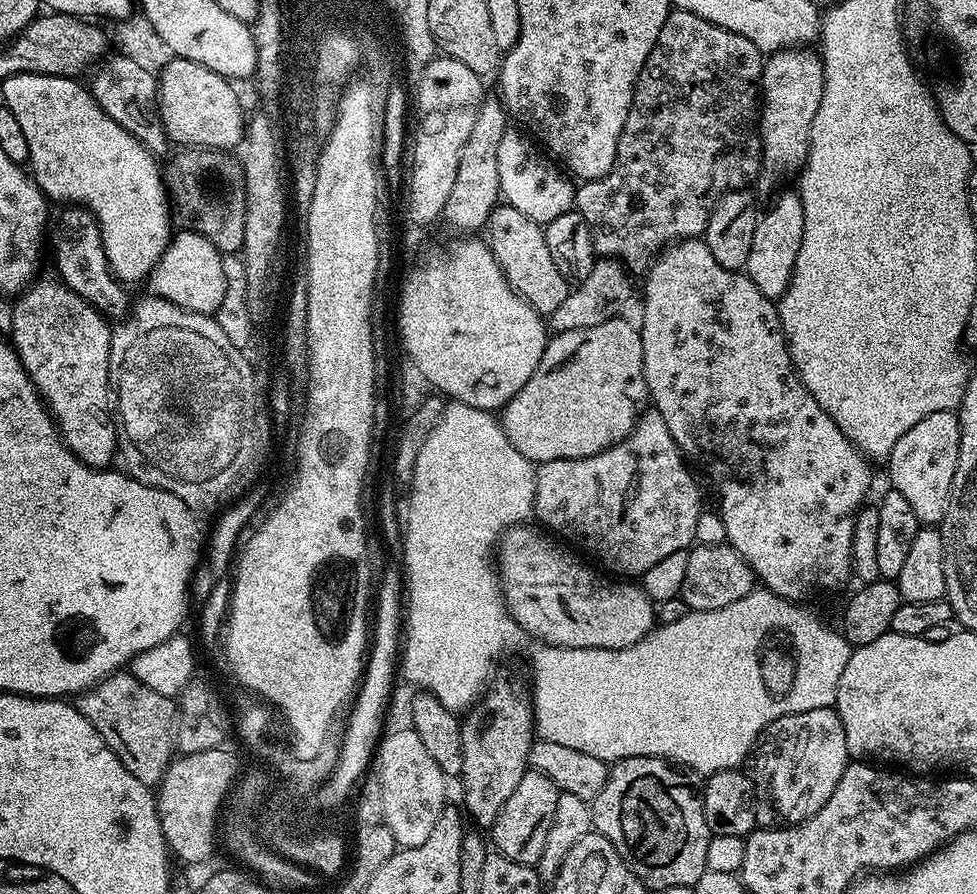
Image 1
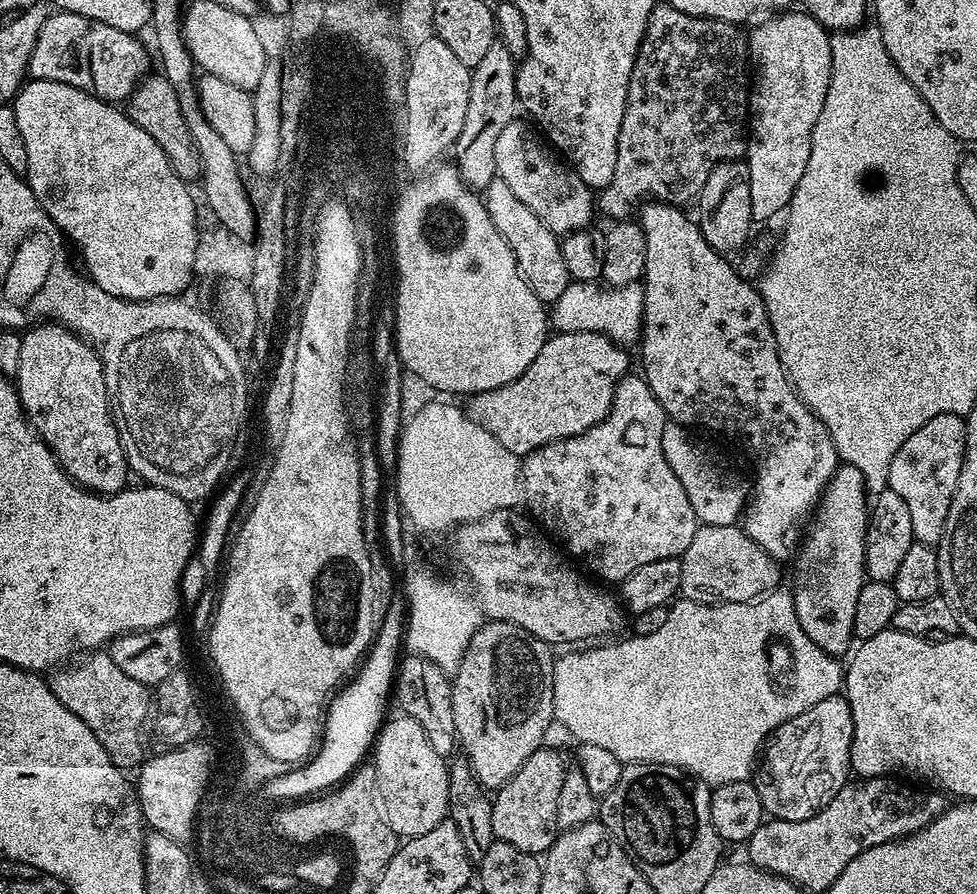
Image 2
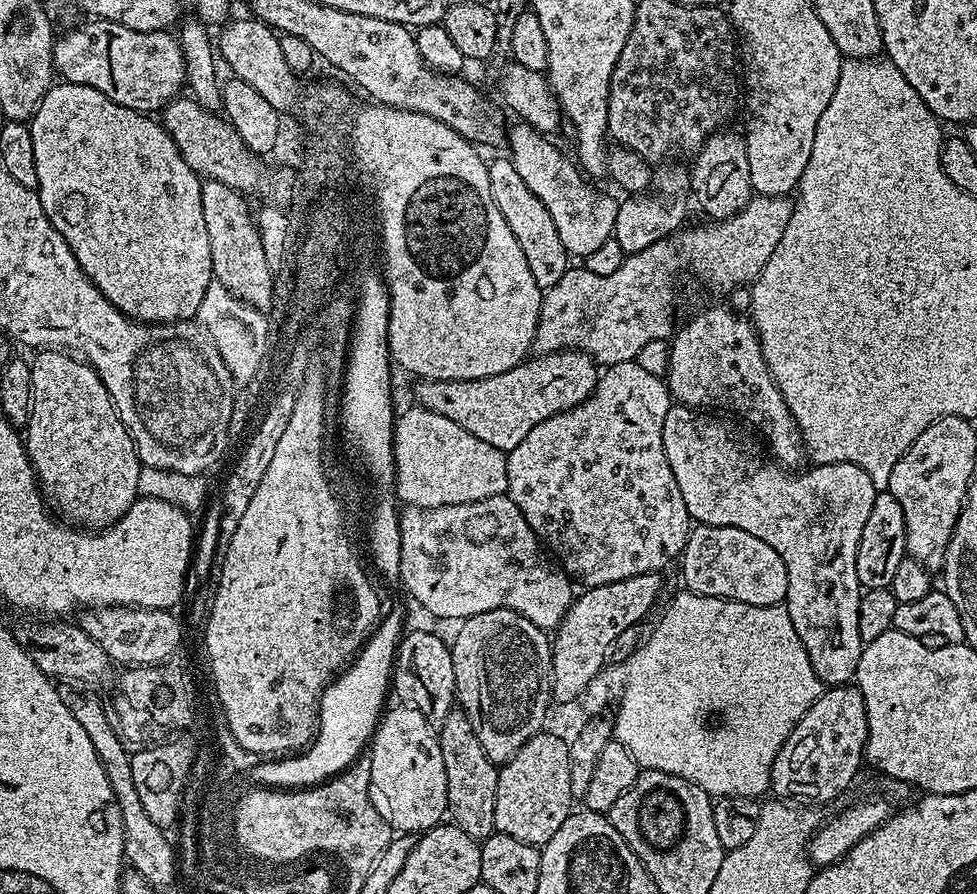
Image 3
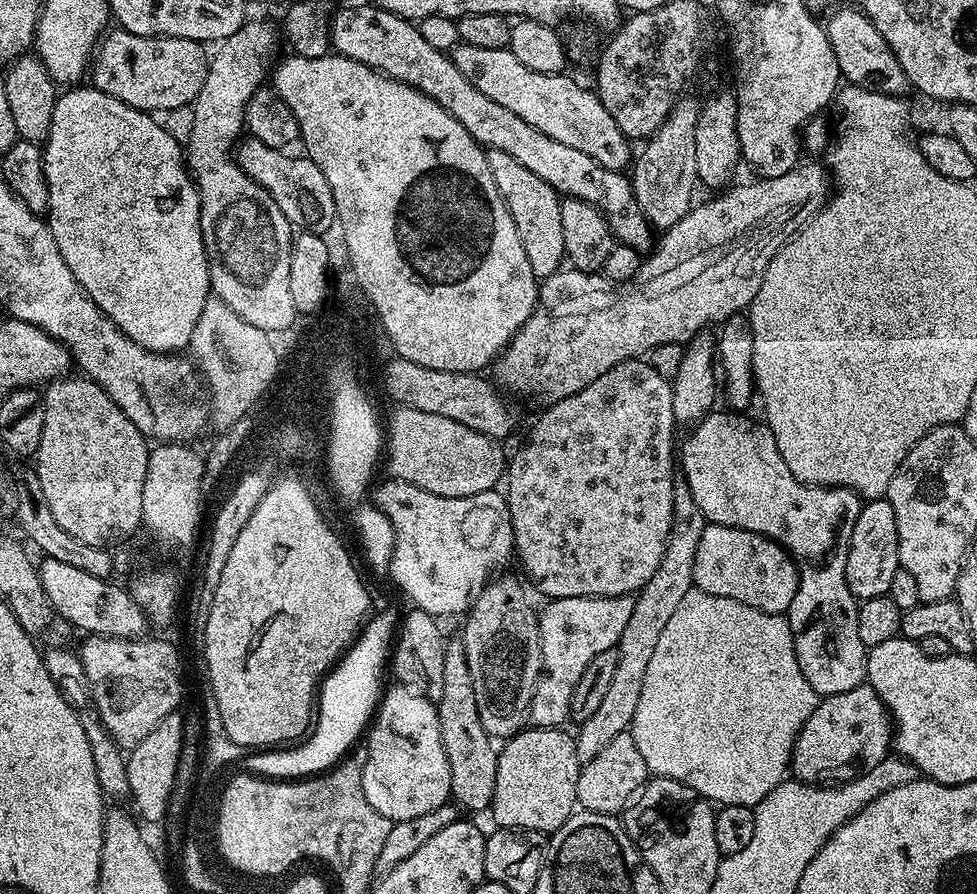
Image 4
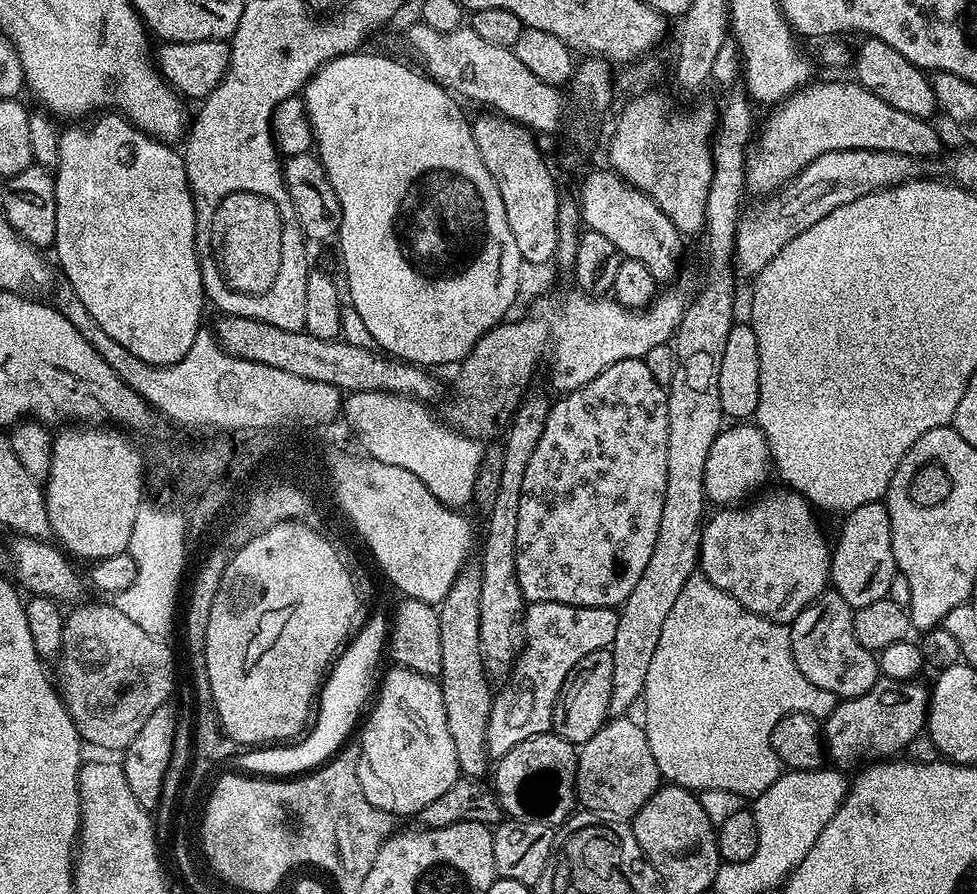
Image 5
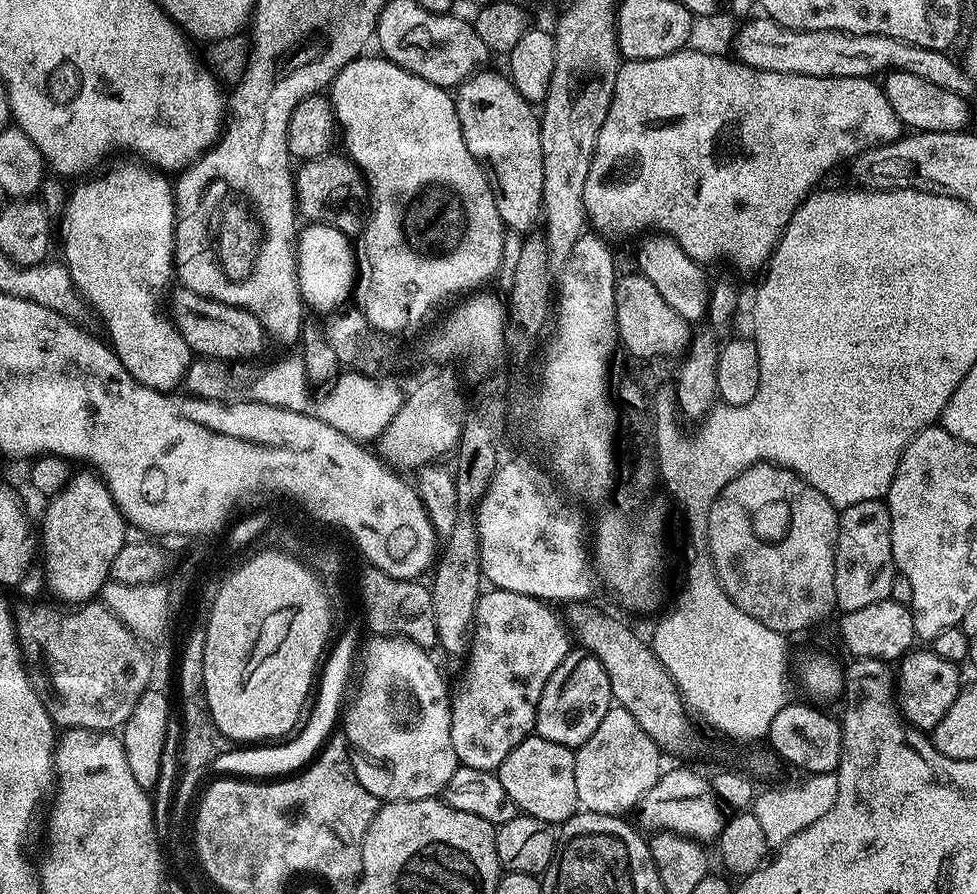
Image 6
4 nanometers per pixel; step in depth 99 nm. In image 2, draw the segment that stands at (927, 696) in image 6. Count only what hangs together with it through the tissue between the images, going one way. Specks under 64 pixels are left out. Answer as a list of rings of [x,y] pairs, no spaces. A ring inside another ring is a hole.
[[[840,694],[810,706],[806,714],[775,728],[766,741],[768,756],[761,755],[754,768],[754,783],[765,813],[773,820],[802,822],[822,811],[849,783],[853,734],[850,706]]]

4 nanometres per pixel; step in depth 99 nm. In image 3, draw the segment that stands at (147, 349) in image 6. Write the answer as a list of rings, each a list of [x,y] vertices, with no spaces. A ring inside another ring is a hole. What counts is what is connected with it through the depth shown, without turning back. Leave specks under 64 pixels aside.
[[[56,82],[46,94],[46,98],[42,98],[38,110],[31,118],[30,127],[34,138],[34,166],[38,170],[38,186],[35,191],[40,194],[42,210],[46,210],[46,218],[50,218],[54,230],[62,234],[74,258],[78,258],[82,270],[92,279],[94,286],[102,290],[102,294],[118,311],[125,312],[137,322],[173,324],[175,320],[193,319],[198,306],[202,306],[202,294],[206,294],[206,286],[214,282],[210,234],[206,234],[206,218],[202,214],[202,180],[194,170],[190,170],[190,166],[186,166],[186,158],[164,129],[163,123],[151,115],[135,112],[126,106],[118,106],[118,102],[90,86]]]

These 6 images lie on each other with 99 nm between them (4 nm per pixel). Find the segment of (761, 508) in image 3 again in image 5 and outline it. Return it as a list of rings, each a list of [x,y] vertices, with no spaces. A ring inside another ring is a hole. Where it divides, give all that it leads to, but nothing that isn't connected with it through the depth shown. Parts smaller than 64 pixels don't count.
[[[736,422],[730,427],[733,428],[724,426],[720,429],[705,462],[704,492],[716,506],[739,505],[749,494],[765,487],[763,484],[768,480],[768,468],[770,472],[768,443],[762,430],[752,422]],[[825,590],[790,625],[792,653],[794,662],[798,662],[798,670],[802,670],[802,674],[806,674],[806,678],[814,682],[814,686],[830,690],[830,694],[838,698],[866,694],[881,675],[877,657],[870,650],[866,650],[866,646],[862,646],[854,634],[853,611],[836,591]],[[807,620],[816,621],[804,632],[804,623]]]

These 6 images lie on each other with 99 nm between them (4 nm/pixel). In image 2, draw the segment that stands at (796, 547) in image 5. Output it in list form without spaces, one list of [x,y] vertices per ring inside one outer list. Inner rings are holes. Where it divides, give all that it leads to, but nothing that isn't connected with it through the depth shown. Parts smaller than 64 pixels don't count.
[[[736,524],[697,527],[694,538],[690,538],[690,546],[686,546],[679,561],[682,570],[679,595],[699,604],[759,600],[779,585],[776,583],[780,580],[781,565]]]

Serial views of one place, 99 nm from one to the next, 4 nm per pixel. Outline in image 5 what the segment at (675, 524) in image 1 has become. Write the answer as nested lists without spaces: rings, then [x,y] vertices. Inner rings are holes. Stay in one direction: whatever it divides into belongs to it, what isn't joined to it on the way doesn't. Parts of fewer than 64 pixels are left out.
[[[643,359],[614,362],[602,374],[598,374],[586,386],[561,395],[560,401],[553,403],[548,409],[546,426],[538,446],[534,446],[534,454],[530,458],[530,466],[526,466],[526,478],[522,478],[522,494],[520,495],[520,529],[518,531],[518,547],[516,549],[516,578],[525,601],[558,602],[569,604],[575,608],[614,608],[630,598],[630,590],[642,578],[642,570],[646,570],[646,562],[650,562],[650,554],[654,554],[654,542],[658,538],[658,522],[662,522],[662,502],[666,493],[667,480],[667,400],[668,389],[656,381],[652,368]]]

